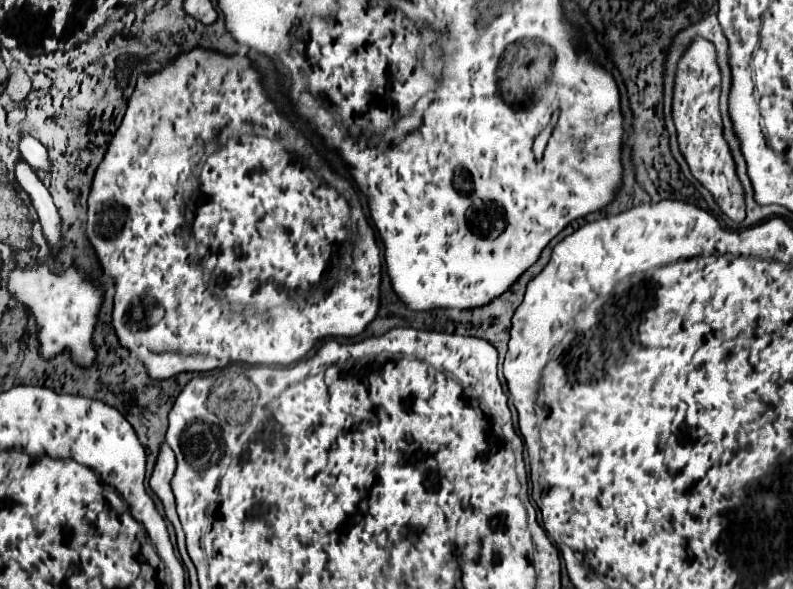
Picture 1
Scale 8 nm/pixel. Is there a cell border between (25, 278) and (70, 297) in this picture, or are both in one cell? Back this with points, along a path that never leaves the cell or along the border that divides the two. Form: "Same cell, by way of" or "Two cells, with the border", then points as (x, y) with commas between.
Same cell, by way of (64, 298)

